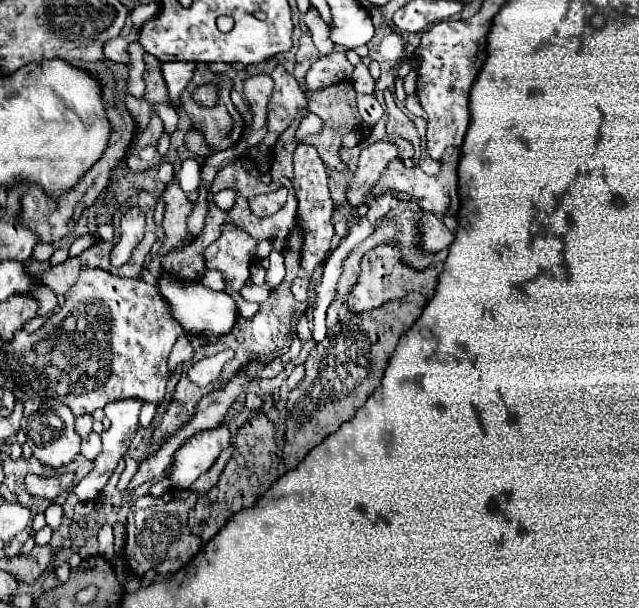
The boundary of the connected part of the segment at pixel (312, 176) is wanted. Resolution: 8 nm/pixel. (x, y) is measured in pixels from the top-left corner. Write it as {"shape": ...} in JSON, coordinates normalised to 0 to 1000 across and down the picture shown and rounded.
{"shape":[[[469,235],[460,248],[460,314],[466,327],[466,370],[476,383],[476,406],[473,406],[473,433],[465,456],[459,461],[455,479],[466,495],[482,495],[482,470],[485,456],[495,439],[504,436],[516,413],[516,393],[523,390],[523,373],[520,373],[520,327],[513,317],[513,288],[504,262],[498,258],[498,248],[488,238]]]}

